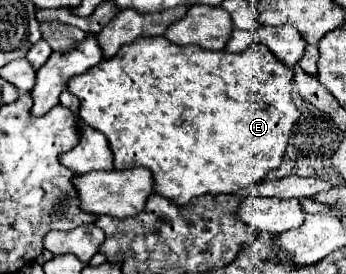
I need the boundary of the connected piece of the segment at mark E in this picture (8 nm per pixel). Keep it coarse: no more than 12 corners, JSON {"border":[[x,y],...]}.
{"border":[[122,46],[68,82],[118,170],[176,204],[280,166],[294,72]]}

